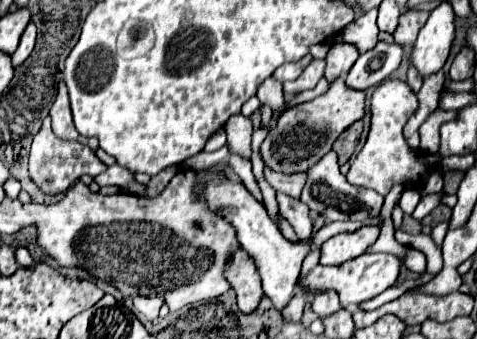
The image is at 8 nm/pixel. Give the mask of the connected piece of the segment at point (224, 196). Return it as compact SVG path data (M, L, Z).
M225 181L221 185L203 185L203 189L199 191L199 197L207 199L207 203L213 207L213 209L219 209L225 219L235 225L237 229L237 237L239 237L239 243L241 247L253 257L255 265L257 265L257 271L261 271L261 283L263 283L263 291L265 295L273 301L275 309L281 311L295 295L295 283L297 283L297 277L299 277L299 271L301 271L301 263L303 259L311 253L311 249L317 249L321 247L325 241L331 238L333 235L337 235L343 232L353 232L363 226L367 226L367 223L371 225L377 225L377 219L373 221L336 221L326 223L317 233L313 239L307 239L307 241L289 241L281 235L279 227L271 221L271 217L267 215L267 209L263 207L263 203L255 201L255 197L241 185L241 183L233 183L233 181Z

